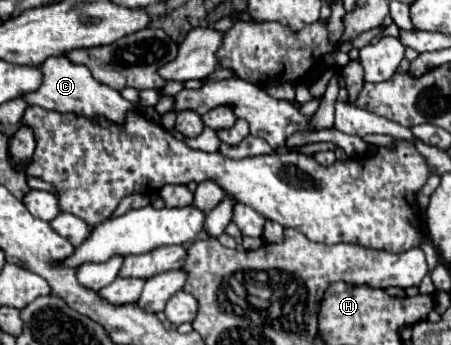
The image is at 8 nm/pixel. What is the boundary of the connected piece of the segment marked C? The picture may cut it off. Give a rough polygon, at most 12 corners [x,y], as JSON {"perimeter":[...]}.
{"perimeter":[[65,56],[41,66],[29,106],[123,126],[137,110]]}

